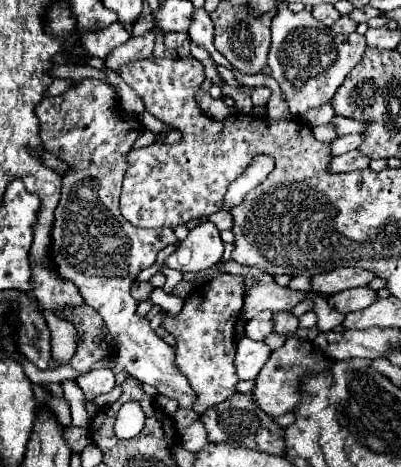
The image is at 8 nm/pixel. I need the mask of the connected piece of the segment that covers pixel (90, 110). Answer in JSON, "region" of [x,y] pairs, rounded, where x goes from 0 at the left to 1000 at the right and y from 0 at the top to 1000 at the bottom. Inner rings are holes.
{"region":[[[207,169],[187,178],[172,195],[142,208],[112,208],[92,233],[87,233],[97,259],[102,259],[102,302],[112,306],[117,323],[132,323],[142,340],[162,340],[162,349],[182,349],[182,366],[172,375],[157,375],[157,400],[152,400],[152,430],[137,448],[137,482],[132,482],[132,555],[142,567],[142,580],[157,597],[182,602],[212,649],[237,657],[242,670],[257,679],[272,713],[282,717],[292,734],[292,777],[277,786],[292,794],[317,794],[327,807],[382,824],[401,846],[436,854],[446,863],[446,876],[481,876],[481,829],[471,829],[471,816],[451,794],[441,794],[441,782],[431,777],[431,743],[416,739],[372,696],[372,687],[352,675],[342,675],[342,645],[327,636],[327,610],[352,576],[372,572],[392,542],[411,533],[416,525],[431,525],[441,516],[431,490],[401,486],[401,490],[347,490],[332,486],[322,473],[307,469],[302,443],[297,443],[297,418],[307,400],[312,366],[322,362],[317,332],[332,319],[332,306],[342,293],[362,281],[347,251],[312,251],[302,238],[302,221],[292,208],[292,195],[252,173],[252,169]]]}

